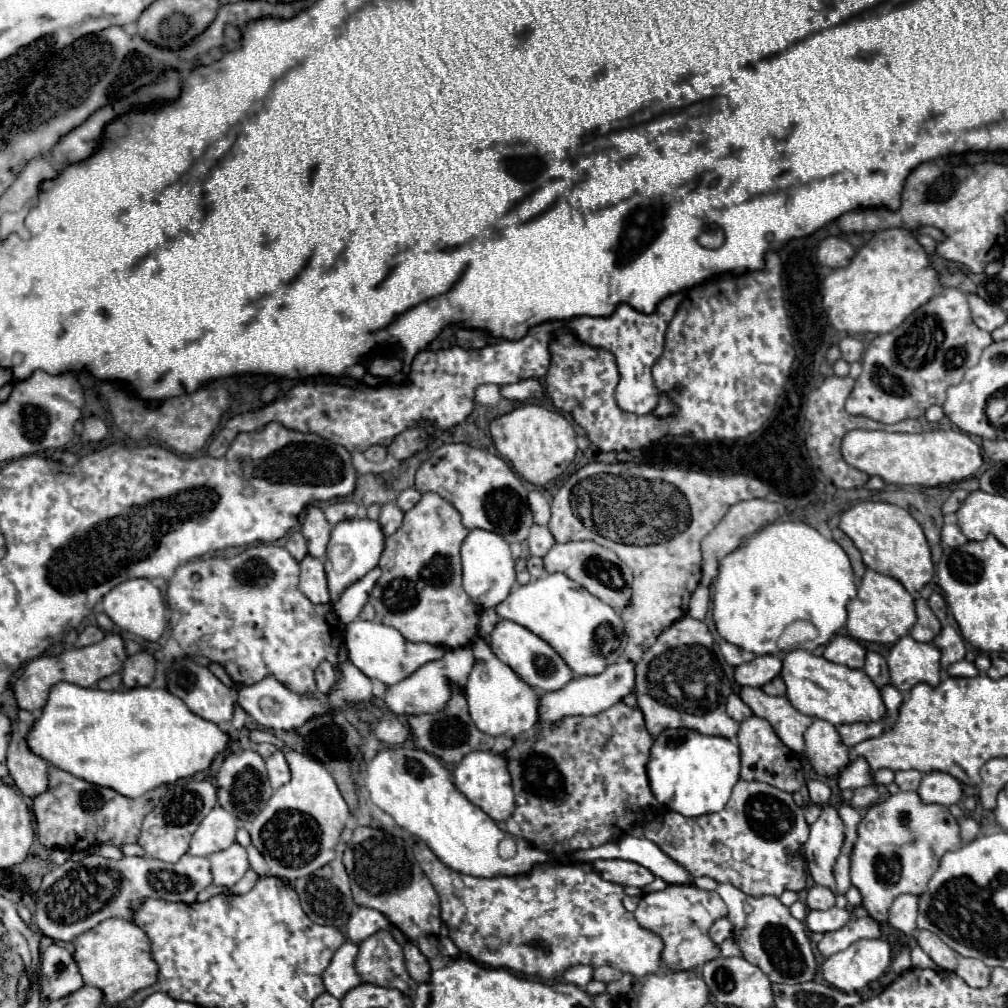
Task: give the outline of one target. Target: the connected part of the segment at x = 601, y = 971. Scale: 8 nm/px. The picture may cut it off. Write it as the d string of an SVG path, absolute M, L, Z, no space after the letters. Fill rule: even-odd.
M604 965L604 967L596 967L594 969L594 979L596 981L602 981L602 983L610 983L614 979L620 979L622 977L622 971L610 967L610 965Z

